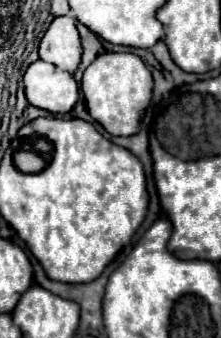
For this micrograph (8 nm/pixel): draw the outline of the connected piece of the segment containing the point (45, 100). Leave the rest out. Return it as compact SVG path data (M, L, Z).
M42 59L28 67L24 87L30 105L46 109L54 115L68 113L78 101L78 85L74 77Z

